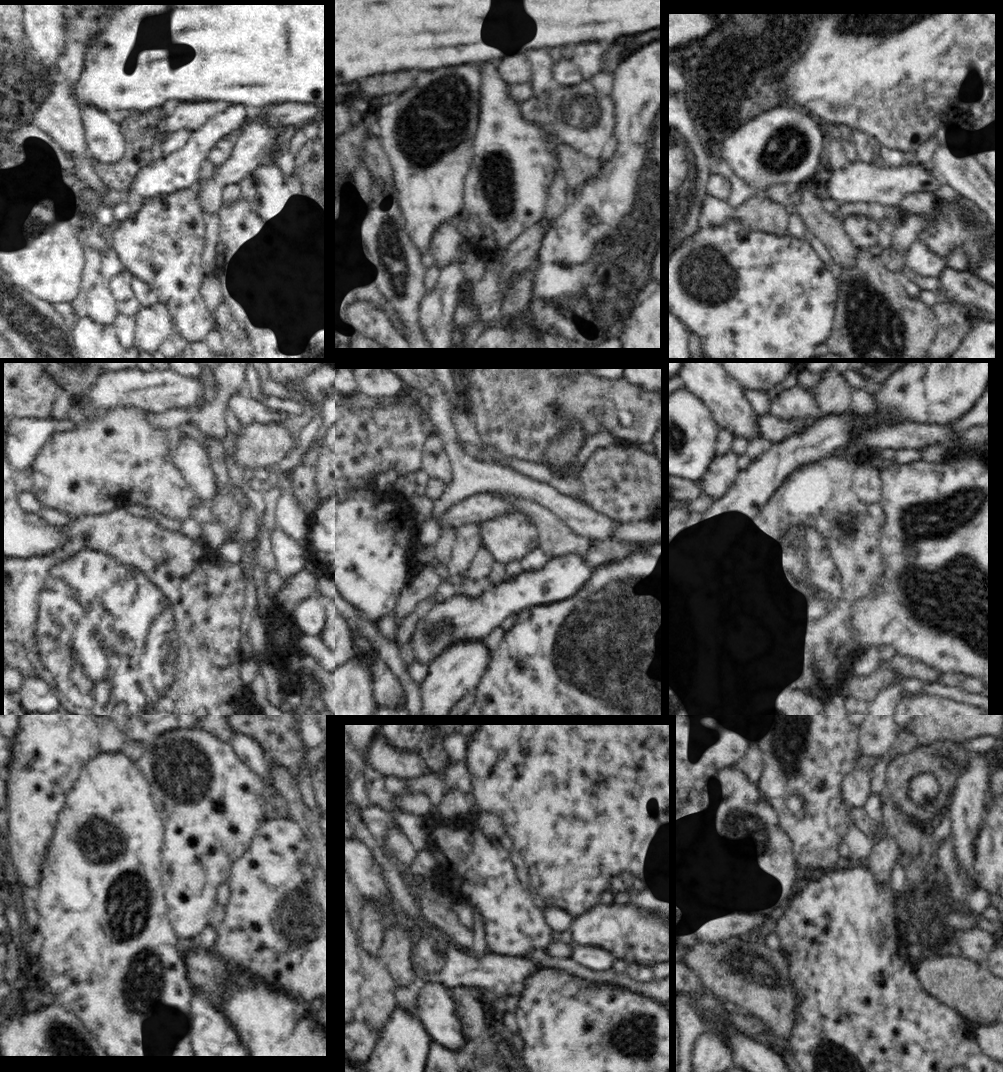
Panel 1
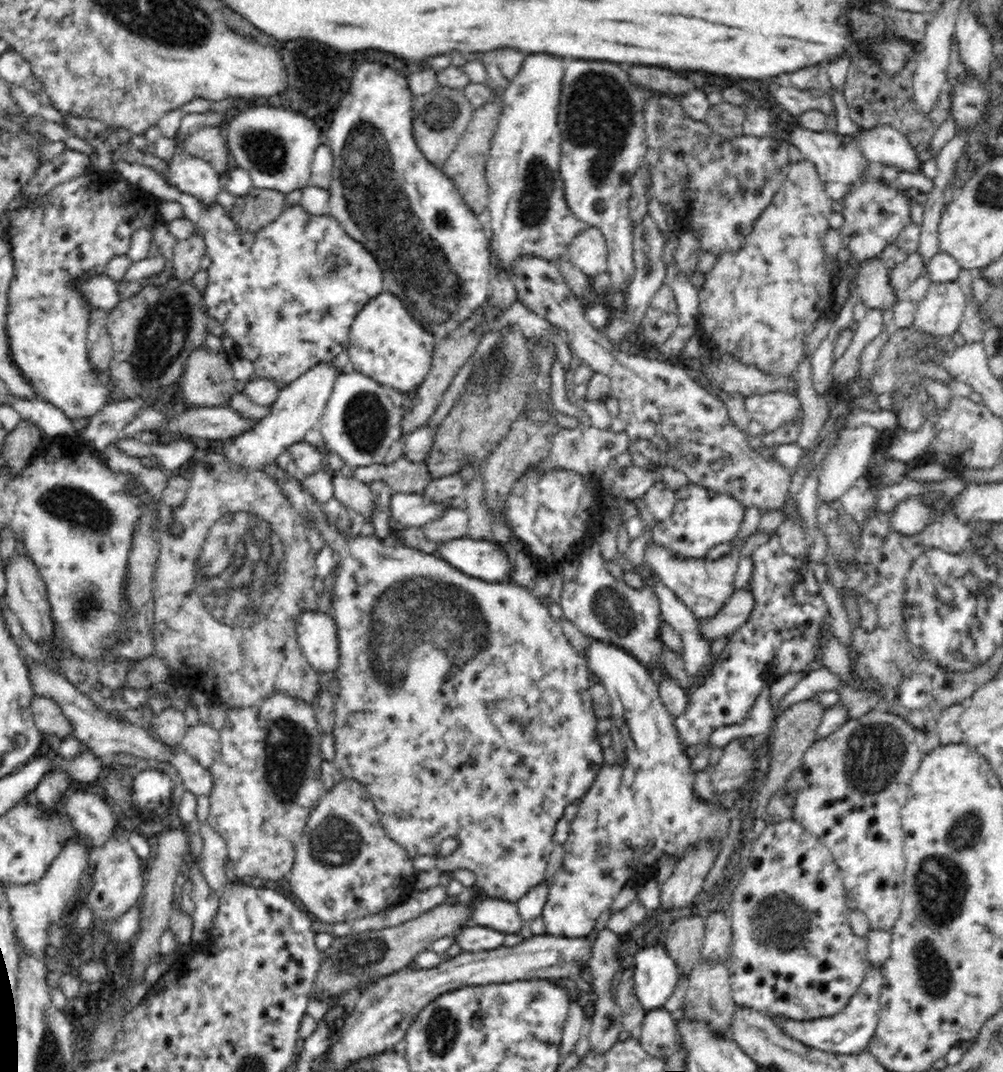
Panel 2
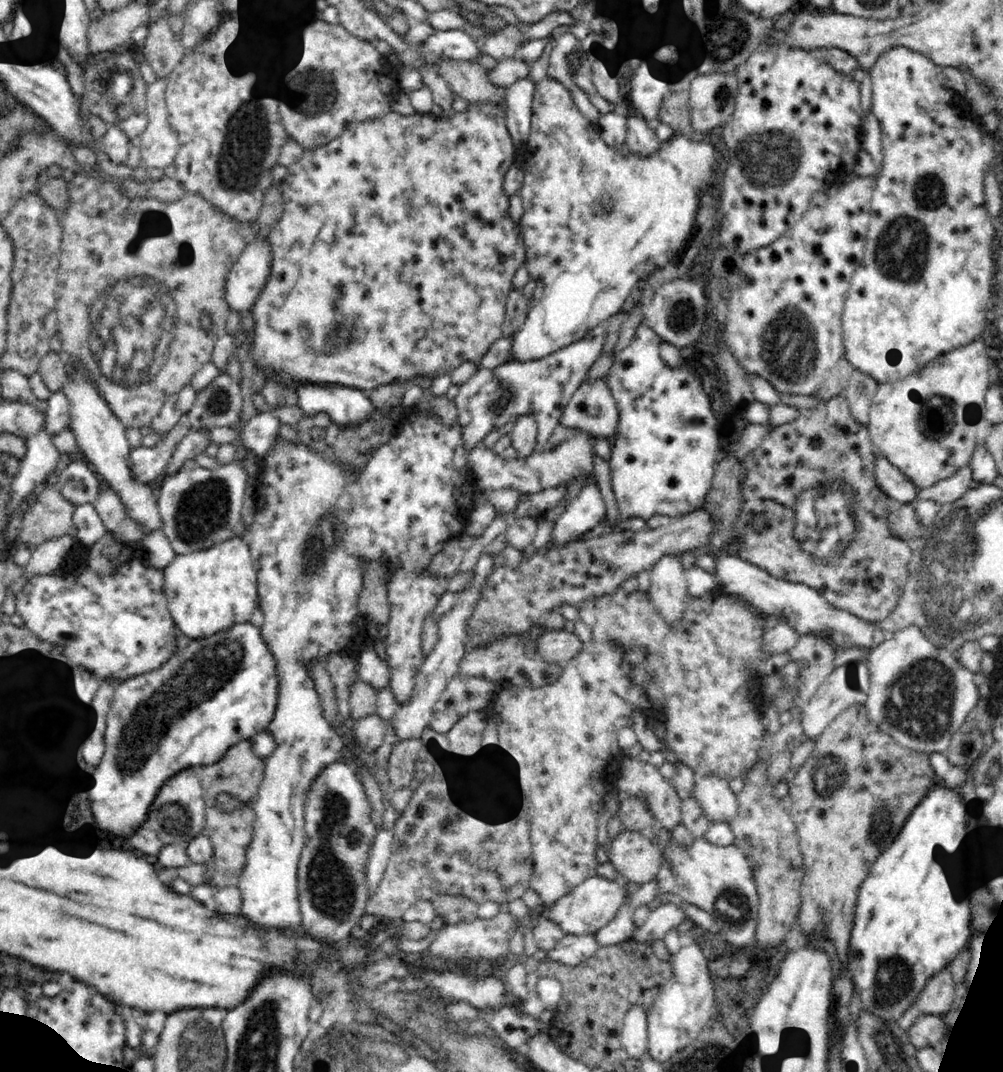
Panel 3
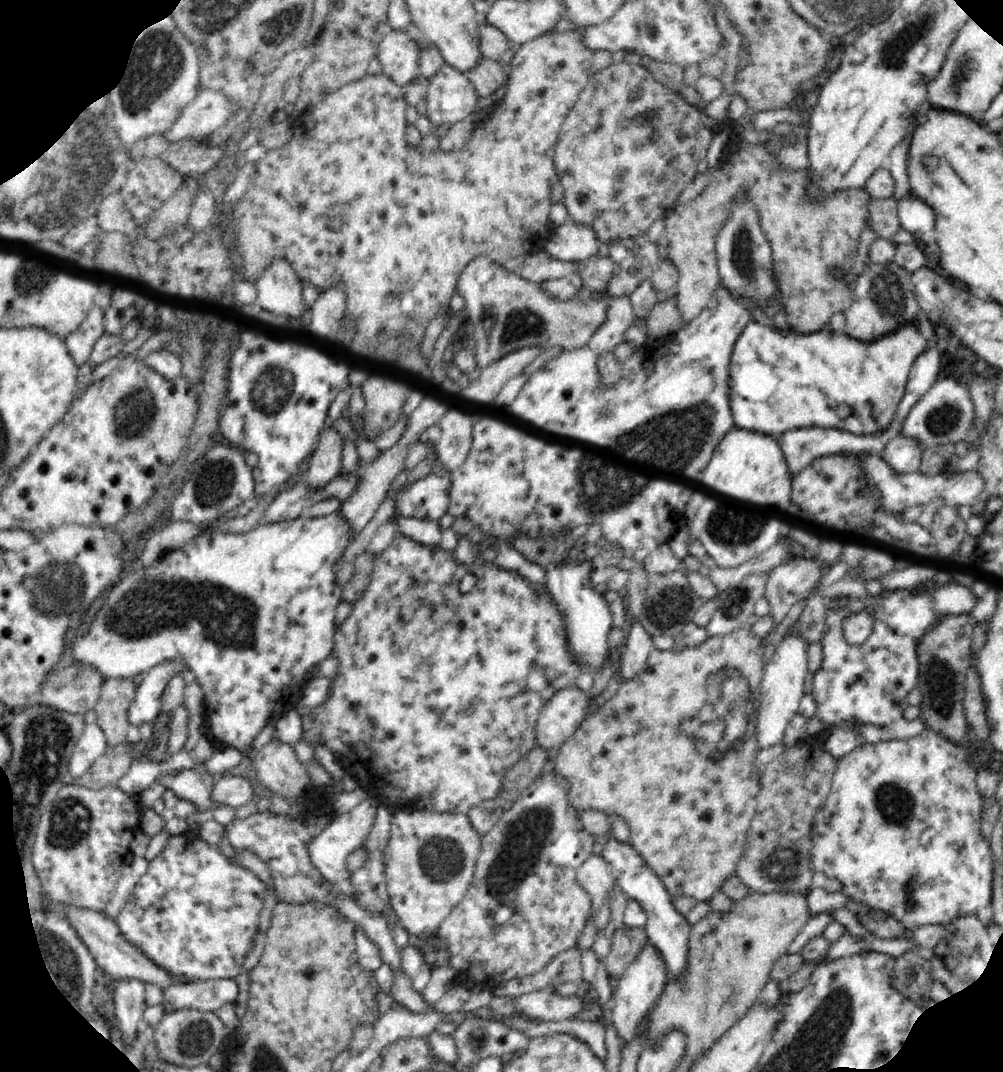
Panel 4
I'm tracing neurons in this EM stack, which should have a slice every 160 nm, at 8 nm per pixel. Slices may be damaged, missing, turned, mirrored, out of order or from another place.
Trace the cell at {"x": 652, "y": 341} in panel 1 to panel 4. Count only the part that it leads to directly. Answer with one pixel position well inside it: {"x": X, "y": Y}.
{"x": 745, "y": 483}

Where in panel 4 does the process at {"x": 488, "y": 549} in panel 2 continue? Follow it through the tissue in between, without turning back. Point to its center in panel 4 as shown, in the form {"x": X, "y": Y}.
{"x": 587, "y": 622}

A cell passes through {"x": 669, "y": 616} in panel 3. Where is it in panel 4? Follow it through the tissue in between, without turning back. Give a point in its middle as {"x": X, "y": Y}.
{"x": 329, "y": 310}

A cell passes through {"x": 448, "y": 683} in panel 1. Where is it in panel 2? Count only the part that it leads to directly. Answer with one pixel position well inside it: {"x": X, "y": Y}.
{"x": 646, "y": 810}

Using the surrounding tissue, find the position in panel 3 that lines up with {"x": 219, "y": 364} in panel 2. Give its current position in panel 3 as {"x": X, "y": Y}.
{"x": 50, "y": 521}

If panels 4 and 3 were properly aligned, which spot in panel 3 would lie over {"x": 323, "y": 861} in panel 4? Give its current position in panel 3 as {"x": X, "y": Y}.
{"x": 421, "y": 35}

